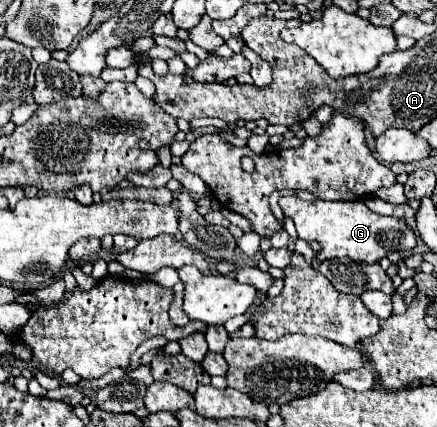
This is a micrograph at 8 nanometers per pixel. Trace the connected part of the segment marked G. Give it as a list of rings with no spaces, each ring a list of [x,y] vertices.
[[[280,198],[278,200],[284,216],[288,216],[296,230],[298,230],[298,238],[312,242],[316,240],[320,244],[320,250],[316,254],[318,262],[330,260],[330,258],[350,258],[350,260],[358,260],[358,262],[378,262],[380,258],[388,256],[390,252],[404,252],[416,246],[416,234],[414,230],[410,230],[402,220],[394,218],[394,216],[380,216],[376,212],[372,212],[362,200],[346,200],[346,202],[326,202],[326,200],[314,200],[314,202],[306,202],[302,198]]]

